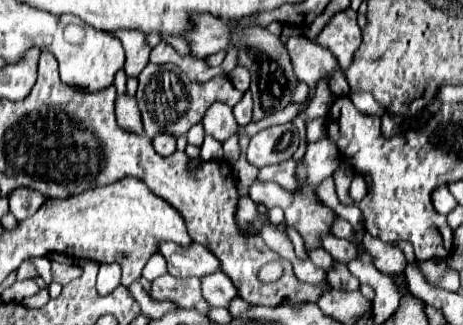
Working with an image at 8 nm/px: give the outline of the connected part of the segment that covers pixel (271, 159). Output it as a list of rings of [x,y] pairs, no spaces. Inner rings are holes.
[[[293,123],[273,125],[251,137],[247,159],[255,167],[275,165],[275,163],[291,159],[297,145],[299,145],[299,135]]]

